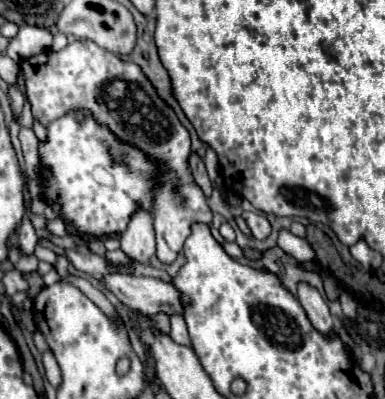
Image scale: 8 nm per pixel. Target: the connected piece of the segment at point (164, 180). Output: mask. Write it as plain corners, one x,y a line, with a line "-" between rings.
74,41
60,51
44,51
24,59
20,69
24,73
32,115
44,127
72,111
86,109
100,125
108,125
120,141
132,141
136,149
144,149
144,153
160,165
152,189
152,217
158,243
156,255
162,263
172,263
178,257
194,223
209,225
216,241
224,242
220,232
212,226
213,213
208,199
192,181
188,167
190,135
136,63
124,61
92,41

